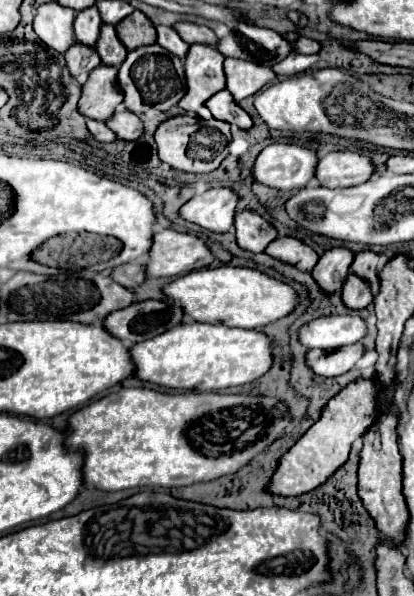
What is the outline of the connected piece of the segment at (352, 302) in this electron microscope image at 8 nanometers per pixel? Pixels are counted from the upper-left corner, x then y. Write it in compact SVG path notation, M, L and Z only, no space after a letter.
M349 272L343 286L343 302L347 308L365 308L373 302L373 286L365 282L363 278L357 278L357 274Z

